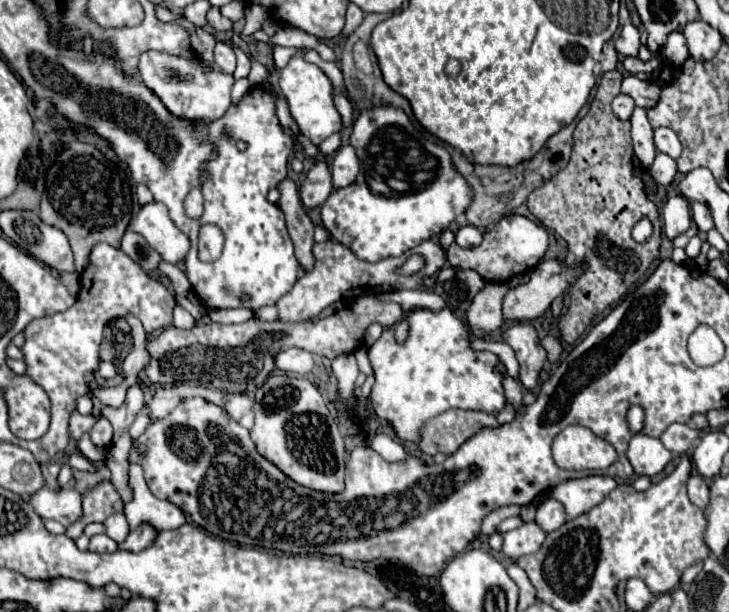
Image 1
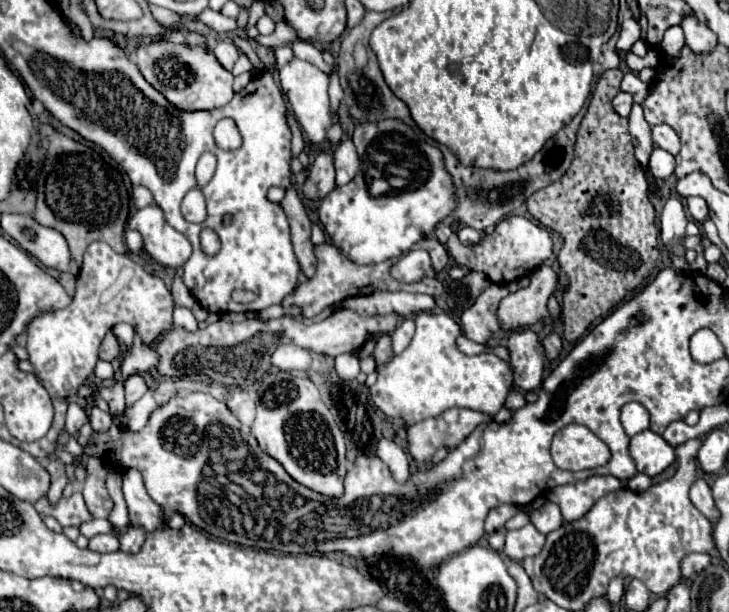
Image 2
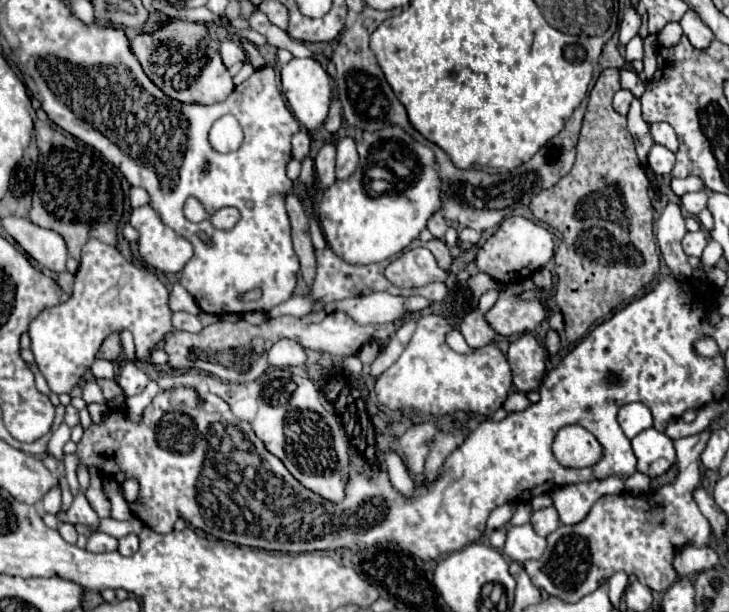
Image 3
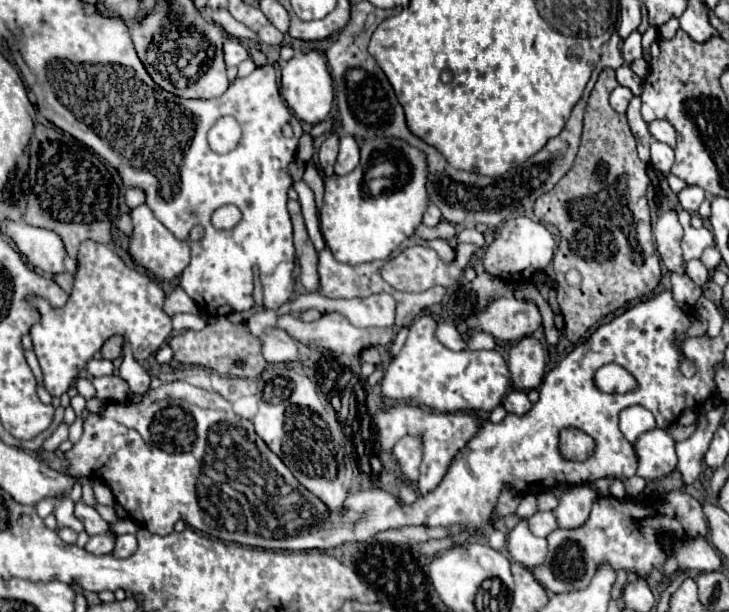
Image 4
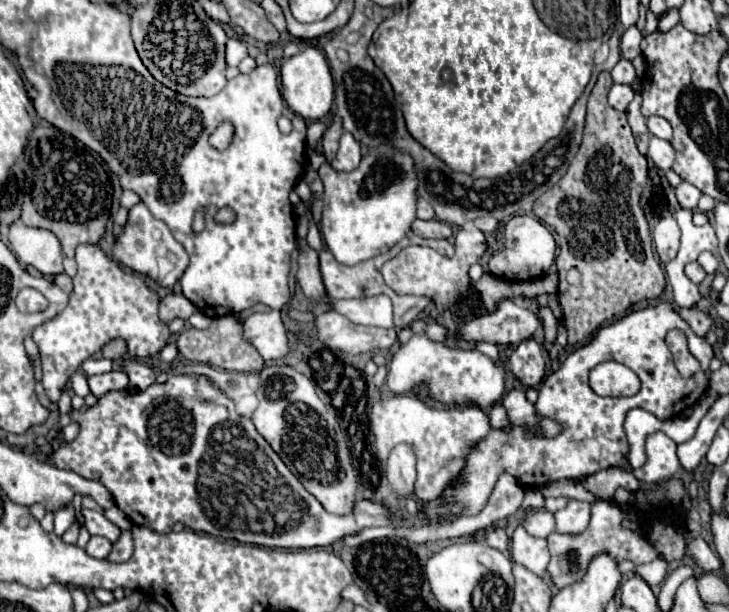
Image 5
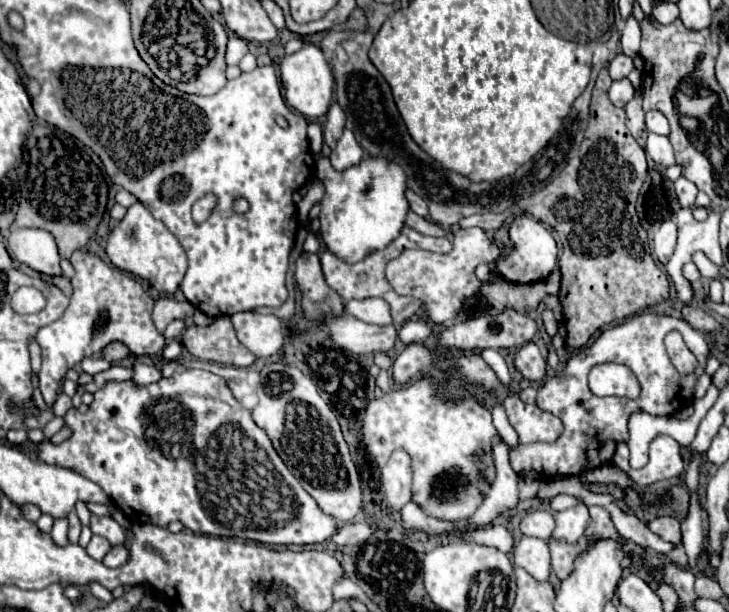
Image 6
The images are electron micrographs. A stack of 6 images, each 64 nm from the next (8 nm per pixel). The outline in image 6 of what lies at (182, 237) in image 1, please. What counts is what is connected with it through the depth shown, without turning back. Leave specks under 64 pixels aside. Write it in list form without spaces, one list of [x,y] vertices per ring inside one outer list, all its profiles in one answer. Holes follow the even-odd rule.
[[[142,202],[132,204],[128,208],[126,216],[110,232],[108,244],[106,244],[106,254],[114,268],[148,280],[150,286],[154,286],[160,294],[168,294],[168,296],[172,296],[178,290],[178,286],[188,270],[186,252],[180,246],[180,242],[176,240],[176,236],[162,222],[154,220]]]

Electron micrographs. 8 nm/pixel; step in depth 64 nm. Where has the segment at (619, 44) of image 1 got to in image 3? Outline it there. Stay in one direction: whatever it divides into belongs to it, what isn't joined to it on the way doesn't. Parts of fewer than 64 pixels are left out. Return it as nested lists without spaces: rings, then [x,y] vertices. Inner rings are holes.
[[[628,2],[626,10],[624,10],[624,18],[622,18],[622,22],[620,22],[620,30],[618,30],[620,42],[622,42],[622,44],[628,44],[628,40],[638,34],[638,28],[640,28],[640,14],[638,14],[636,8]]]

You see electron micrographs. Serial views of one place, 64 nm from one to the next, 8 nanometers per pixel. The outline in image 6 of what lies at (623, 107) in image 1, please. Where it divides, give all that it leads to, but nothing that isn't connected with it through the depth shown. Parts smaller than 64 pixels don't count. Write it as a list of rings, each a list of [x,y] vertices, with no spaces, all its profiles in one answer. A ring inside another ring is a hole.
[[[622,78],[622,80],[616,80],[612,82],[610,86],[610,100],[614,106],[626,106],[626,102],[630,102],[634,98],[634,86],[630,84],[628,78]]]

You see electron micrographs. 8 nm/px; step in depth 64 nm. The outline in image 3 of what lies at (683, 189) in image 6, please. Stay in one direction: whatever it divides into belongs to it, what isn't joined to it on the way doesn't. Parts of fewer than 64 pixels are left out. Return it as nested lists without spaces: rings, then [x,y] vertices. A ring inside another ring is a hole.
[[[698,190],[698,192],[688,192],[688,194],[680,196],[680,200],[682,200],[682,206],[684,206],[684,210],[686,210],[688,214],[698,216],[698,214],[700,214],[700,210],[702,210],[702,208],[706,208],[708,192],[704,192],[704,190]]]

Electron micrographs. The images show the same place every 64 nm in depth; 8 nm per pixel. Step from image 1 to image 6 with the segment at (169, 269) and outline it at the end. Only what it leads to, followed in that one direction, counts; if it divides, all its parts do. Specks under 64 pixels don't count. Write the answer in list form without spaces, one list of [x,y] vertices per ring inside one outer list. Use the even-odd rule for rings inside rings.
[[[160,298],[156,304],[154,304],[154,310],[152,310],[152,320],[156,324],[156,328],[162,332],[172,320],[176,318],[186,318],[186,316],[192,316],[194,312],[194,306],[190,302],[176,302],[174,298]]]

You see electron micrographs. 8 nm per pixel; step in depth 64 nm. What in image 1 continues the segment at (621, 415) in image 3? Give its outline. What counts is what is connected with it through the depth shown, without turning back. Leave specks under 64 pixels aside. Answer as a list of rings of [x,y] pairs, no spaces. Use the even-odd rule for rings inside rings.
[[[630,406],[626,412],[626,422],[630,432],[640,432],[644,428],[644,410],[640,406]]]

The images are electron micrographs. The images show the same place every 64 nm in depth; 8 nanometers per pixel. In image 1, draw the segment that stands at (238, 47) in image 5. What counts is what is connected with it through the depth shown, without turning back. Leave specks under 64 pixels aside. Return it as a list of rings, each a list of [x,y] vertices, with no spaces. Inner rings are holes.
[[[216,42],[216,46],[214,46],[214,62],[222,72],[232,74],[234,68],[236,68],[236,54],[228,44]]]

